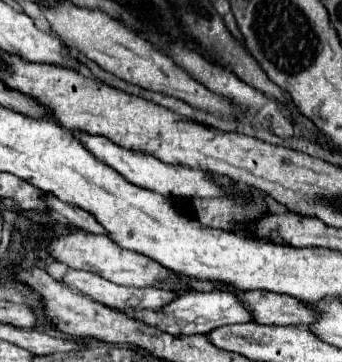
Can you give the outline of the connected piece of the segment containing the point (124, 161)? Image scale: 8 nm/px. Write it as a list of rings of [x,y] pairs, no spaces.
[[[73,132],[73,136],[81,142],[85,142],[85,146],[97,154],[97,158],[101,162],[105,162],[107,166],[115,168],[121,176],[125,176],[131,184],[135,186],[141,186],[141,188],[149,188],[157,194],[163,194],[163,196],[179,196],[179,198],[211,198],[211,196],[219,196],[223,190],[217,186],[217,180],[219,182],[229,182],[225,178],[215,178],[213,174],[209,172],[203,172],[203,170],[191,170],[187,166],[171,166],[171,164],[165,164],[165,162],[157,162],[157,158],[149,156],[149,154],[141,154],[141,152],[129,152],[129,150],[123,150],[119,146],[115,146],[113,142],[109,142],[107,138],[101,138],[101,136],[89,136],[89,134],[77,134]]]

